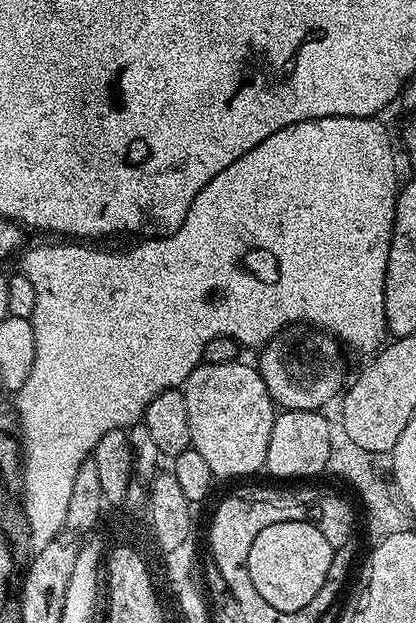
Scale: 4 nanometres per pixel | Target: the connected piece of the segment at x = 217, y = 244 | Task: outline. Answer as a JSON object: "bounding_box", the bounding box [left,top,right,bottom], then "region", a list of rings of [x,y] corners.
{"bounding_box":[16,116,400,550],"region":[[[378,116],[372,118],[317,118],[316,120],[308,120],[306,118],[302,122],[282,126],[280,132],[272,132],[272,136],[268,136],[268,140],[260,140],[256,144],[256,148],[244,152],[244,156],[240,156],[240,160],[232,160],[232,164],[228,164],[228,168],[224,168],[224,172],[220,172],[220,176],[212,176],[212,180],[208,180],[208,184],[204,184],[204,188],[196,196],[196,200],[192,200],[192,208],[188,208],[188,216],[184,216],[184,224],[175,234],[170,235],[168,238],[146,238],[139,241],[142,243],[139,246],[132,247],[131,250],[93,250],[90,247],[93,245],[90,244],[66,244],[70,246],[34,246],[31,250],[26,248],[21,251],[20,259],[22,258],[22,266],[20,266],[20,272],[24,276],[28,276],[28,280],[32,280],[32,288],[36,288],[36,308],[29,318],[32,324],[32,332],[36,336],[36,360],[32,360],[32,372],[28,372],[28,380],[24,380],[24,388],[16,391],[17,425],[20,427],[20,482],[22,478],[20,505],[22,511],[26,513],[28,532],[30,533],[30,546],[34,550],[44,548],[44,544],[51,542],[58,533],[63,531],[68,514],[66,502],[70,500],[72,495],[72,484],[75,483],[76,472],[78,472],[83,457],[93,455],[94,450],[100,444],[100,440],[108,432],[119,429],[121,426],[129,428],[141,423],[146,413],[146,406],[152,404],[152,400],[156,396],[160,396],[160,392],[179,389],[187,376],[202,362],[204,342],[212,340],[216,336],[228,336],[232,340],[236,340],[239,347],[254,346],[253,348],[261,348],[270,339],[275,338],[281,330],[293,327],[295,324],[305,324],[307,327],[325,330],[333,334],[343,347],[349,348],[351,346],[352,349],[366,354],[365,356],[373,355],[383,345],[384,339],[388,334],[386,317],[384,316],[384,276],[388,268],[390,233],[394,230],[394,209],[398,199],[400,181],[398,182],[398,166],[394,163],[394,146],[390,143],[390,134],[386,131],[386,126],[381,122],[382,120]]]}

